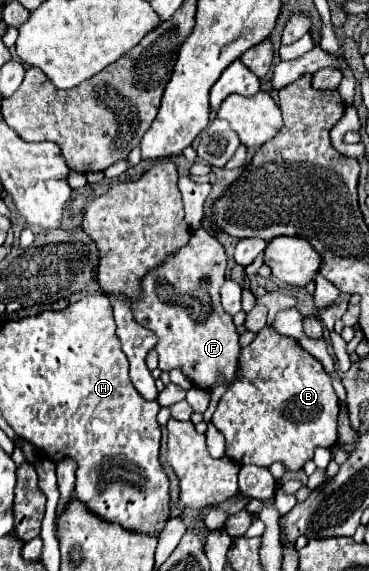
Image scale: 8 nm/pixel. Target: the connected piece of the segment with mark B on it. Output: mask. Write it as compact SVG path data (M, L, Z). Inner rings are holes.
M265 326L255 340L241 350L237 378L219 400L211 422L225 436L225 454L237 464L255 464L267 468L273 462L281 462L285 470L297 472L307 460L313 458L315 448L331 448L337 444L337 416L337 394L329 374L323 370L323 364L305 352L295 338L275 332L273 326Z

